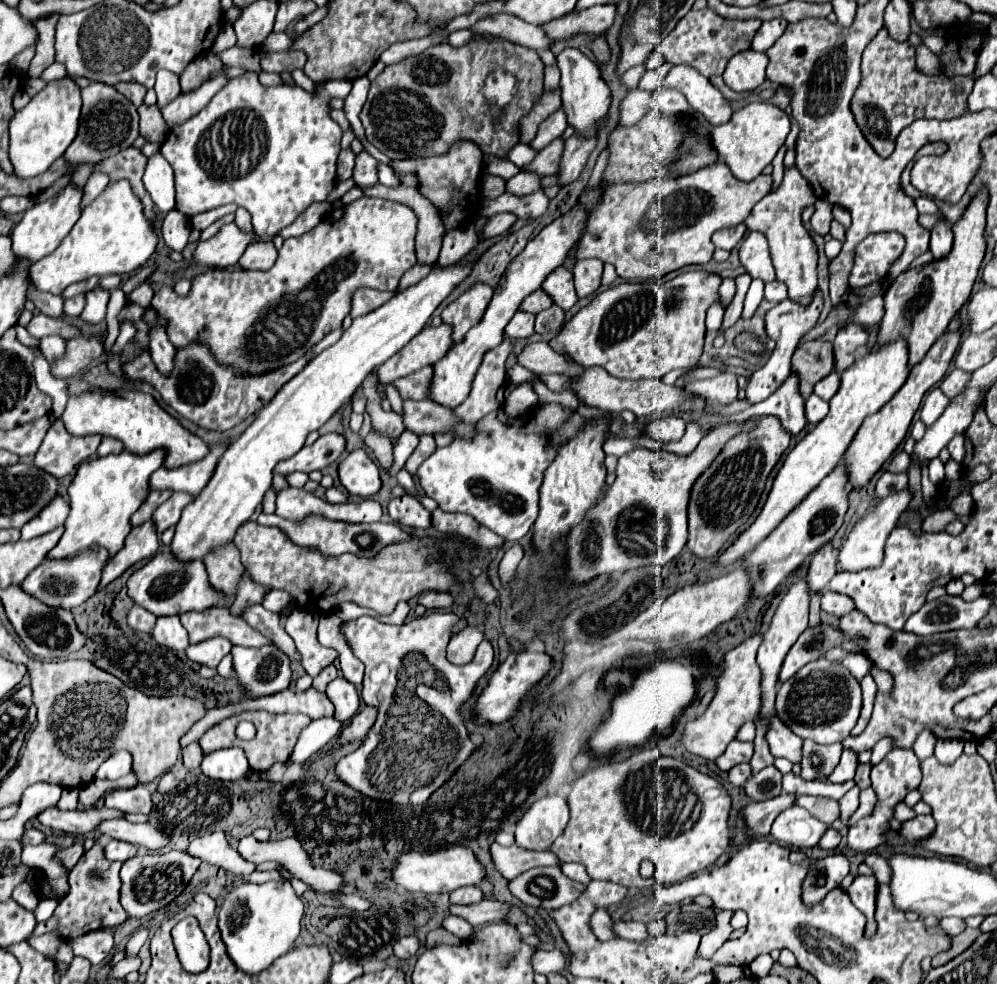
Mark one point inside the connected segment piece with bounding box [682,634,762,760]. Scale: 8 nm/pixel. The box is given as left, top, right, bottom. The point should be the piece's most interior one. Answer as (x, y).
(738, 696)

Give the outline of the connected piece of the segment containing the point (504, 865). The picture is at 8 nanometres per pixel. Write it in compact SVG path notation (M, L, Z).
M494 842L490 846L492 860L496 868L502 872L504 878L512 880L520 876L522 872L534 868L534 866L550 866L550 864L560 864L558 856L554 852L536 852L536 850L524 850L520 846L500 846Z

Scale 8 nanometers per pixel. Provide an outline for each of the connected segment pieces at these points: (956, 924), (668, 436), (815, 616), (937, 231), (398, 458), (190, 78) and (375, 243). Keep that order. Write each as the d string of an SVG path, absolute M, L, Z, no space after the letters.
M944 918L944 920L940 920L940 928L946 930L950 936L956 936L956 934L960 934L966 926L964 926L964 920L960 920L960 918Z
M674 414L662 416L662 418L652 418L644 428L644 432L650 438L662 440L662 442L680 440L684 436L684 430L686 430L686 422L680 416L674 416Z
M820 592L820 594L814 594L811 597L808 623L808 626L810 627L817 626L820 623L820 601L822 593L823 592Z
M946 220L938 222L932 228L932 238L930 238L930 252L934 254L936 260L944 258L950 254L954 244L954 234L952 234L952 224L948 224Z
M406 430L398 438L398 442L394 446L394 466L389 472L390 477L396 477L402 466L404 466L404 462L408 460L408 456L414 452L416 446L418 446L418 436L414 432L410 432L410 430Z
M202 54L198 56L182 74L180 74L180 86L182 86L182 92L192 92L196 88L200 88L210 76L216 76L220 74L224 68L222 60L216 56L216 54Z
M364 196L334 210L310 232L284 240L278 260L270 270L208 270L192 280L192 290L186 298L162 286L154 294L152 306L166 320L168 338L176 348L188 344L188 340L204 340L222 364L234 364L240 372L268 372L298 360L328 332L342 328L342 320L350 314L352 296L358 288L396 290L402 274L416 262L416 232L418 216L412 208L400 202Z

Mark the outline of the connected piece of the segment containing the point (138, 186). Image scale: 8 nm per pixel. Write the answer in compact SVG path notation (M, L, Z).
M128 148L124 152L118 152L116 156L104 158L94 166L94 172L104 172L108 174L110 182L116 180L128 180L132 186L132 192L140 198L140 202L144 204L144 214L146 218L154 224L156 222L156 214L154 214L154 202L150 200L150 194L144 188L142 176L146 170L148 158L142 154L140 148Z

